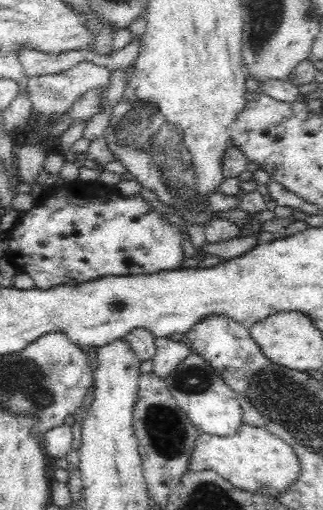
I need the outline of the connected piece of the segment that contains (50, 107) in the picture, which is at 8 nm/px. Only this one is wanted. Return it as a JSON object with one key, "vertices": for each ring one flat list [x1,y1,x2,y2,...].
{"vertices":[[83,62,73,66,69,71,63,73,30,77,28,79,28,93,35,114,45,116,60,116,67,113,74,101,91,90,101,90,101,93,109,86,109,70,99,67,93,62]]}

